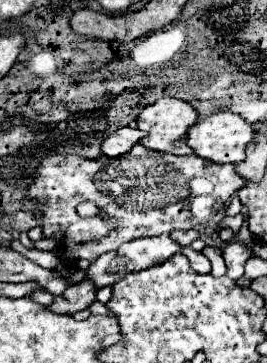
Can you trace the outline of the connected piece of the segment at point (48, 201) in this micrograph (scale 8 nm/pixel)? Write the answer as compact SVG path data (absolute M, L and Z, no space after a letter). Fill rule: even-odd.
M140 144L132 146L126 154L118 158L102 158L88 160L82 156L66 156L58 152L48 152L42 156L38 164L38 174L28 188L28 198L32 198L42 212L42 234L44 238L56 240L56 250L62 254L70 252L66 258L68 266L86 270L98 256L116 250L122 242L130 242L136 238L146 238L154 234L164 234L172 230L190 230L206 220L210 220L218 210L222 210L234 192L238 192L246 182L234 174L234 166L218 166L214 162L206 162L204 158L192 156L174 156L174 154L158 154ZM90 200L94 202L104 216L80 218L76 214L76 204Z

